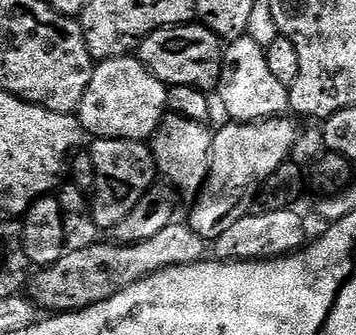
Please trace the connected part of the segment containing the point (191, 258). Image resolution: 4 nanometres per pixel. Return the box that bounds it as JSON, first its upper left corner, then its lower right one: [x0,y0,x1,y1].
[29,220,208,314]

